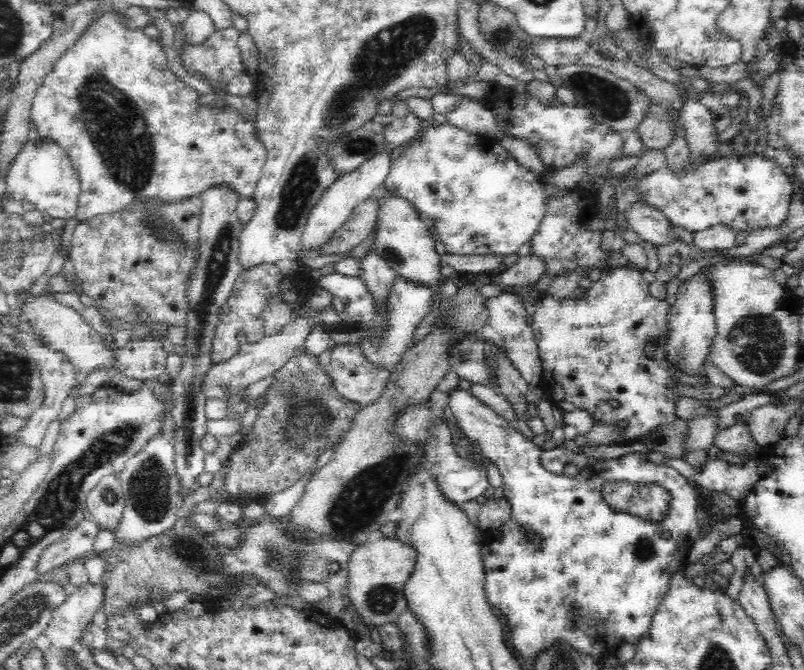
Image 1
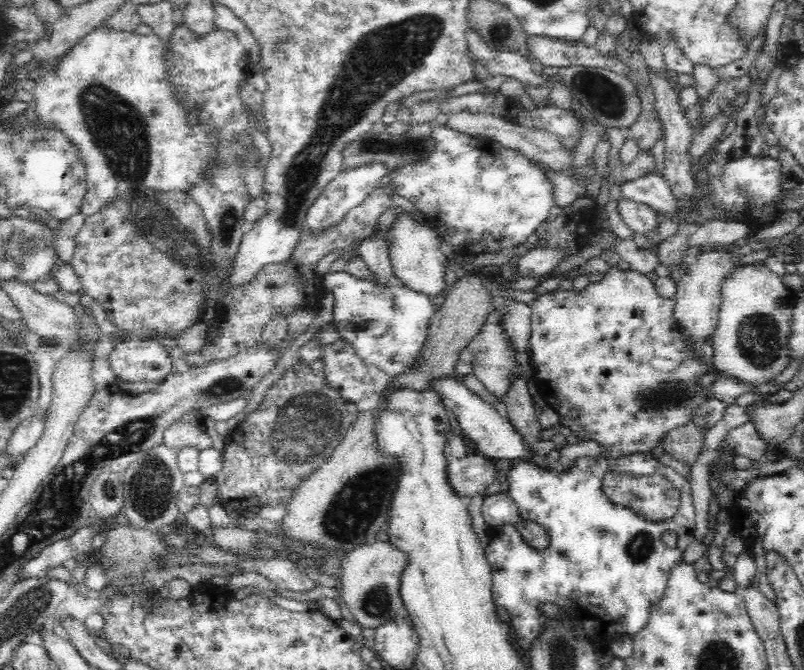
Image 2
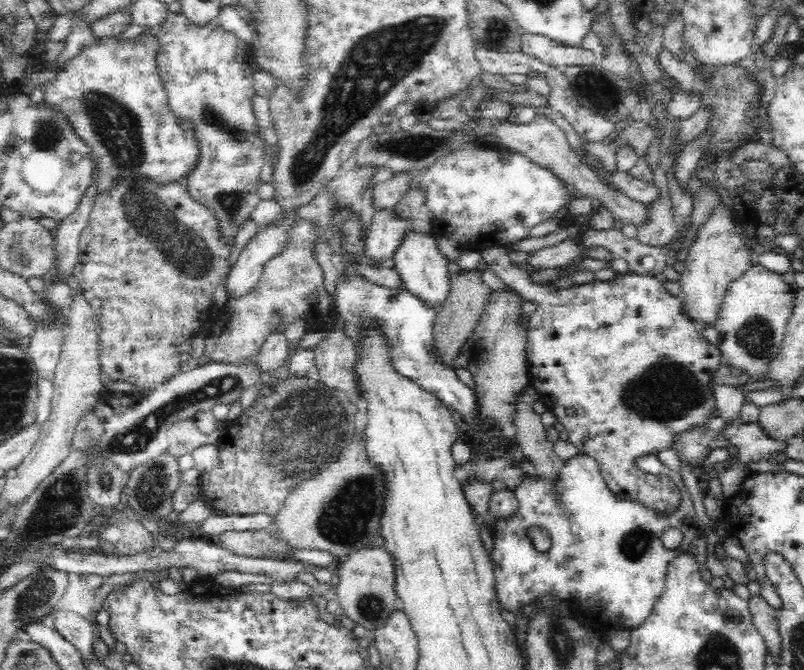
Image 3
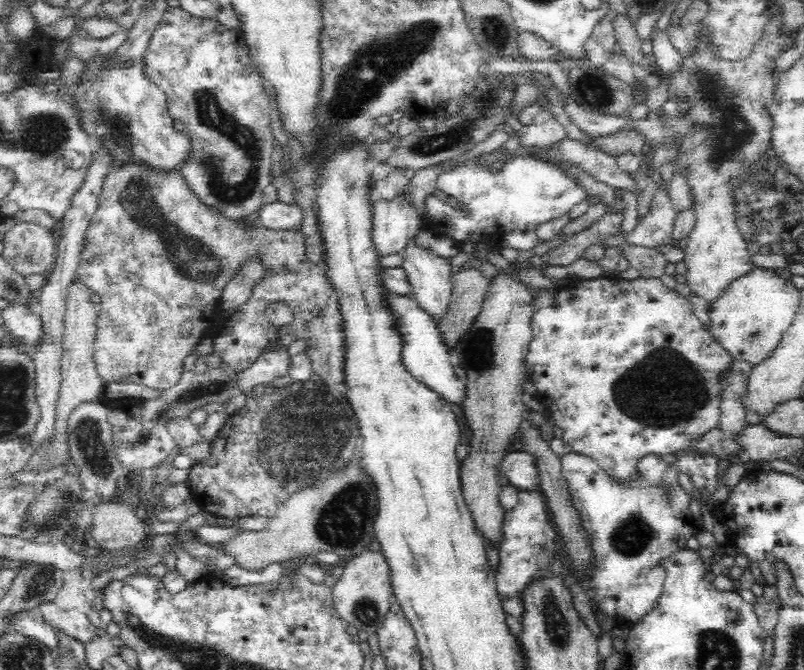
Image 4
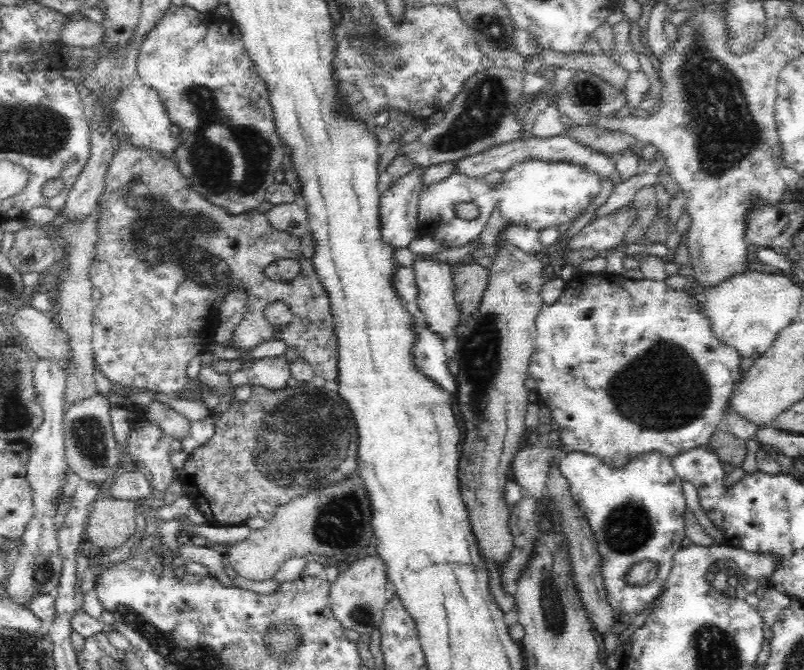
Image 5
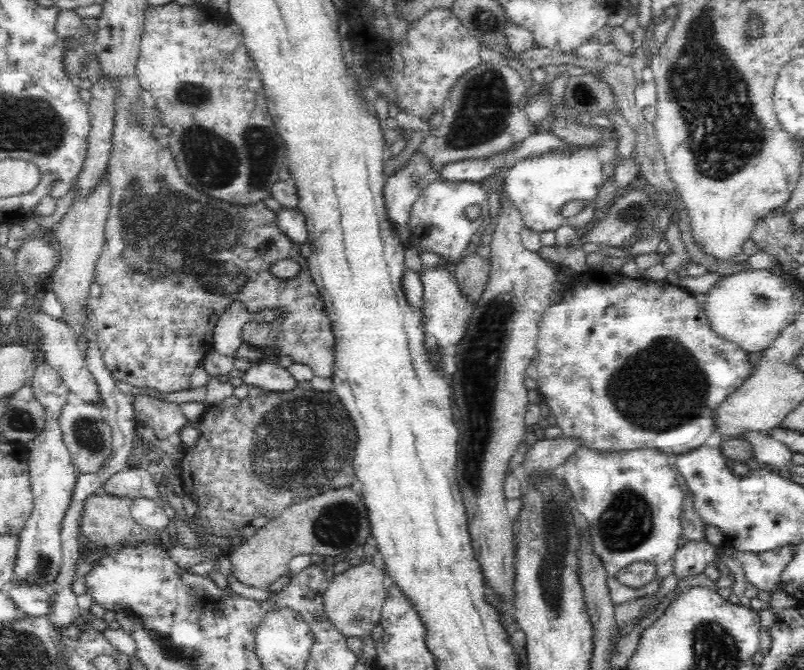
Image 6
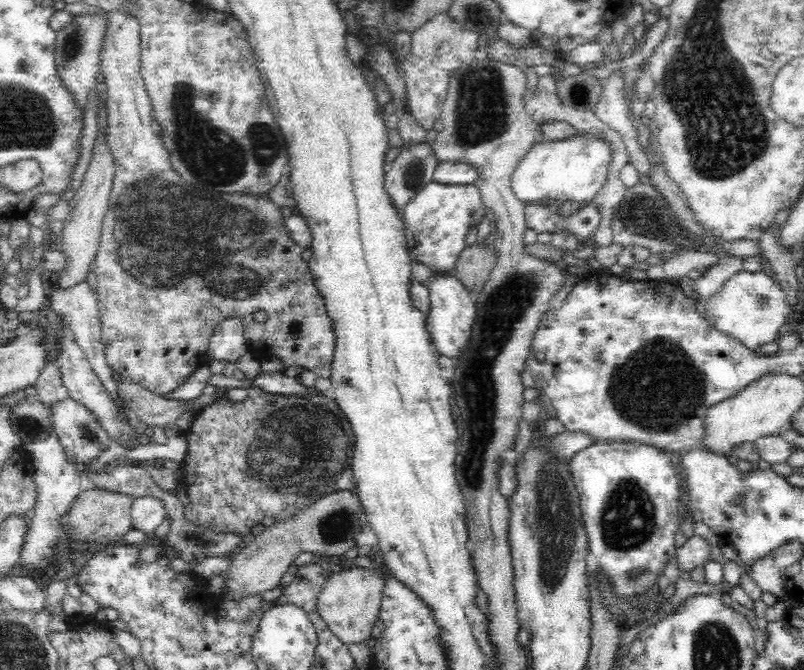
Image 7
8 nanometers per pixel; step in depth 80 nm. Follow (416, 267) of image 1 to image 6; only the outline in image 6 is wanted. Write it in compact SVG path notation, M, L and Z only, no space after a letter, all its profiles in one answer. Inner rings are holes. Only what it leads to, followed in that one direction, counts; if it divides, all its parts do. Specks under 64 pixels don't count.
M443 263L437 264L432 268L422 267L422 272L419 274L420 283L422 283L422 309L420 312L423 314L423 329L428 332L430 336L436 339L436 345L439 348L446 348L450 345L458 345L458 342L464 338L465 324L472 314L472 306L468 305L462 295L460 295L460 288L452 274L452 267Z

